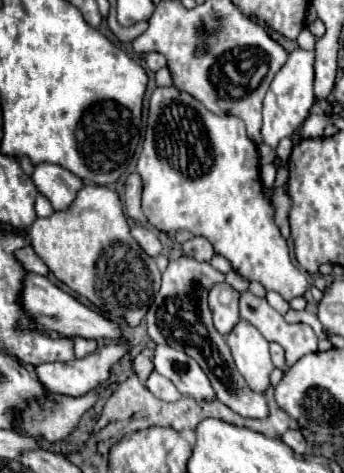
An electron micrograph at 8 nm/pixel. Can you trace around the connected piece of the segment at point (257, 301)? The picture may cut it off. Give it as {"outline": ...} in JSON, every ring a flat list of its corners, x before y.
{"outline":[[250,290,240,292,240,320,250,322,258,332,270,340,278,342,286,350,286,366,290,368,304,354,316,352,316,334,306,324,286,324,282,314,276,312,266,298,254,296]]}

